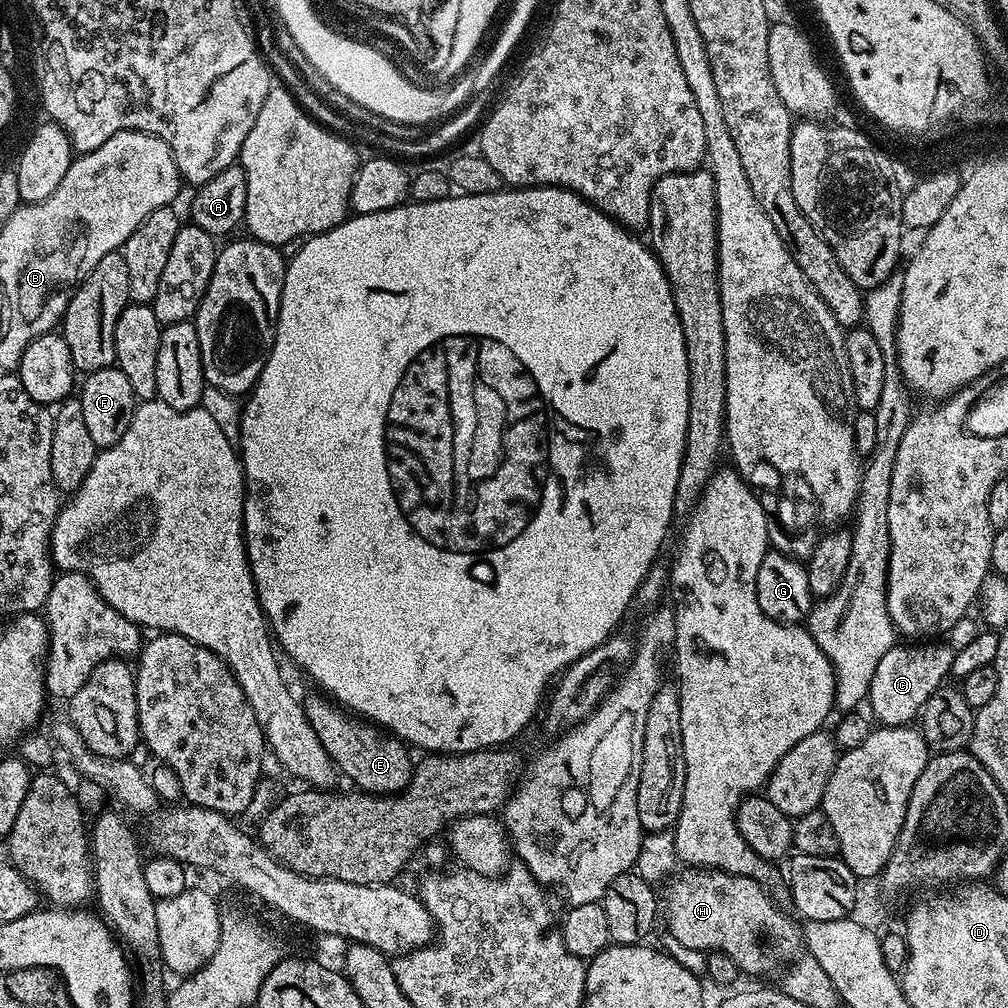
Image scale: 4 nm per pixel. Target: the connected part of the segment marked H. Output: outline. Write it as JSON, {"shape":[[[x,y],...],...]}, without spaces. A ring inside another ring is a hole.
{"shape":[[[688,868],[677,871],[667,881],[667,886],[668,889],[662,892],[662,916],[663,919],[664,916],[668,919],[666,932],[684,946],[705,954],[719,950],[737,964],[745,977],[768,976],[776,971],[779,973],[801,955],[800,943],[804,936],[795,924],[797,921],[791,915],[788,917],[772,901],[772,896],[768,893],[771,891],[753,876],[735,876],[729,872],[717,872],[714,868]]]}

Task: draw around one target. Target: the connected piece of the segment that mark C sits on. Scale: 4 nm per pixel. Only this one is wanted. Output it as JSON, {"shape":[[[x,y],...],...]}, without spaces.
{"shape":[[[900,642],[878,662],[866,701],[872,707],[871,715],[877,716],[886,728],[902,728],[911,725],[921,715],[924,703],[949,679],[956,653],[947,642]]]}

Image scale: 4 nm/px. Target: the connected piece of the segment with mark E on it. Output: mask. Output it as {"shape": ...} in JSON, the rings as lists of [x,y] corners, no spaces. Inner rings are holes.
{"shape":[[[315,695],[303,697],[304,713],[310,726],[314,726],[314,734],[318,734],[318,742],[322,742],[329,761],[335,767],[337,764],[341,774],[349,776],[361,792],[371,792],[378,796],[394,796],[397,792],[403,792],[412,780],[414,767],[409,745],[341,708],[327,695]]]}

